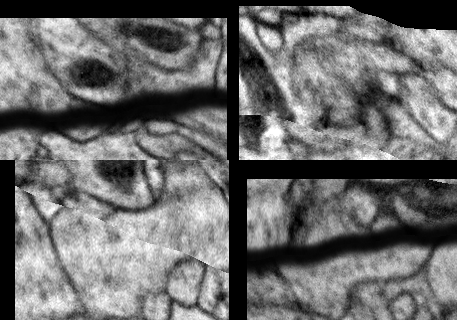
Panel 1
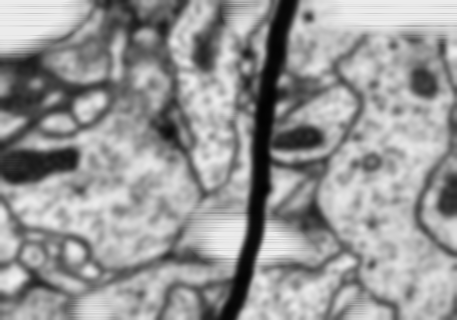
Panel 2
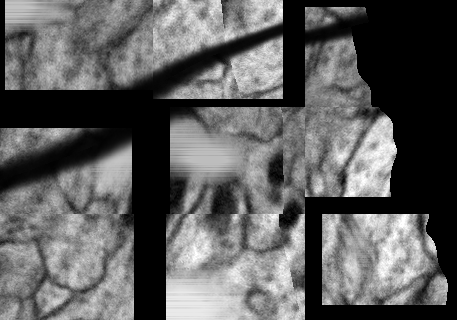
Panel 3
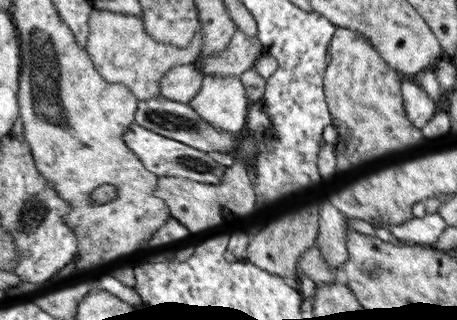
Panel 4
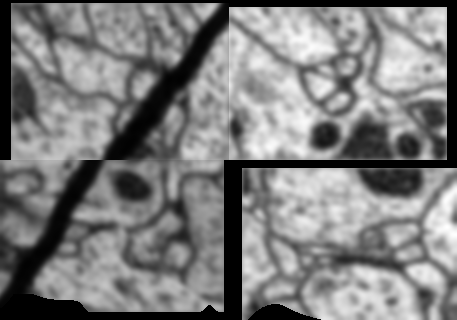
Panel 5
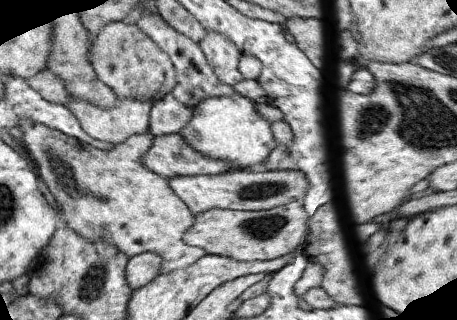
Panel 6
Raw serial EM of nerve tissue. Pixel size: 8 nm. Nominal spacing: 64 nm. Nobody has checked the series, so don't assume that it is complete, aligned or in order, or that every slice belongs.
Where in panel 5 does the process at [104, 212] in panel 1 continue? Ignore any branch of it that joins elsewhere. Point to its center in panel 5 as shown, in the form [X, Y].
[34, 41]

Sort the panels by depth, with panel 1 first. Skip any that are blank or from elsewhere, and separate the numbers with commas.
1, 2, 3, 4, 5, 6

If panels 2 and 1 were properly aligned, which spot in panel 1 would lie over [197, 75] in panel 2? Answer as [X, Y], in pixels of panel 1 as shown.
[262, 143]

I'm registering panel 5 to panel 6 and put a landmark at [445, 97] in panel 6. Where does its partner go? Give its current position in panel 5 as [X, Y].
[396, 140]

